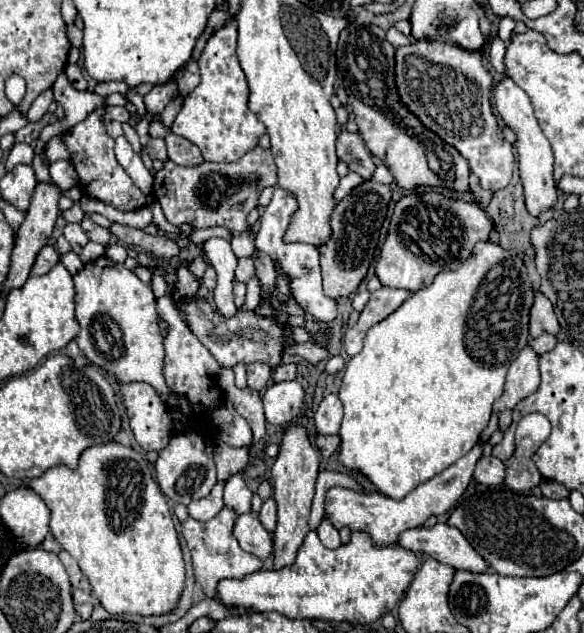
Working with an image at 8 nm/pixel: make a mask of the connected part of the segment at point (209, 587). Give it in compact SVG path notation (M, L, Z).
M223 507L213 519L209 521L195 521L195 519L187 519L181 523L181 533L187 541L187 547L191 551L193 557L193 571L195 571L195 581L203 587L203 593L211 599L219 599L217 593L217 585L223 579L243 579L249 573L255 573L263 567L261 559L257 559L251 553L245 553L235 535L233 535L233 525L235 525L237 513L231 507Z

